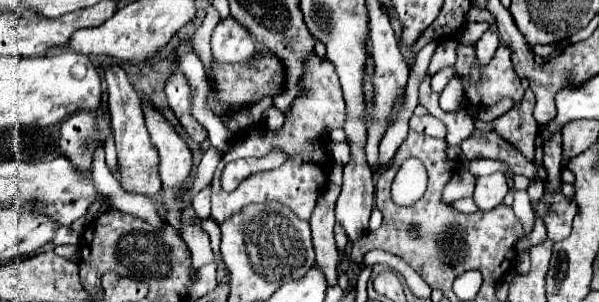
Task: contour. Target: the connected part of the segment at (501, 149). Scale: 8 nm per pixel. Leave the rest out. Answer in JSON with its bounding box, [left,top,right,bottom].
[461,130,547,184]

